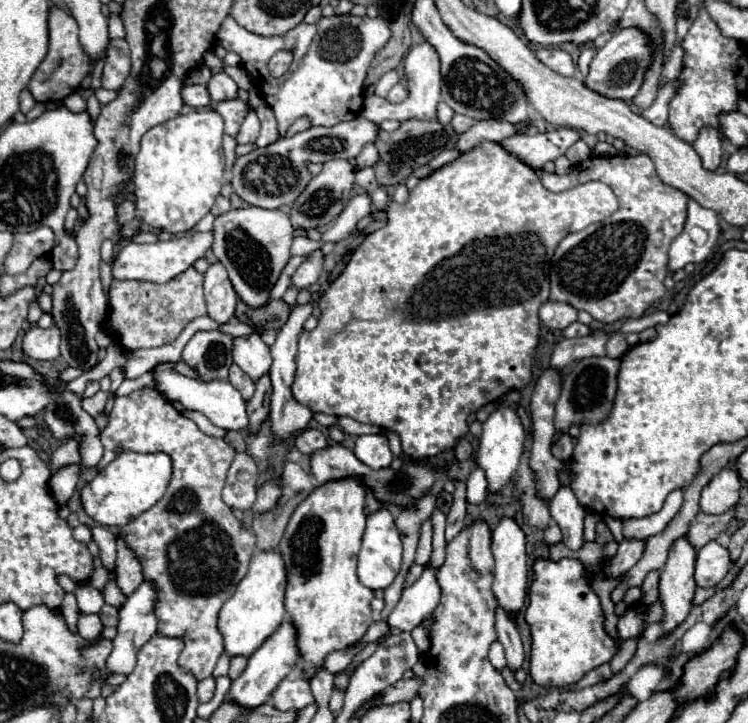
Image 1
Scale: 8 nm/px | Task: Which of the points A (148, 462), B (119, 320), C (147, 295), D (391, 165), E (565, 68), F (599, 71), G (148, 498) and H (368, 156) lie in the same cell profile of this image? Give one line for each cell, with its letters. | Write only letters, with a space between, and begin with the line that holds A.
A G
B C
D
E
F
H

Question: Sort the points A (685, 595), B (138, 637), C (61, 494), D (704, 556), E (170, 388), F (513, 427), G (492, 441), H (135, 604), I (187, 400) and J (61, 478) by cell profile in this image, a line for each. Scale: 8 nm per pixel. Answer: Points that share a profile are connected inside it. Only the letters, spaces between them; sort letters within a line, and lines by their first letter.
A
B H
C J
D
E I
F G

